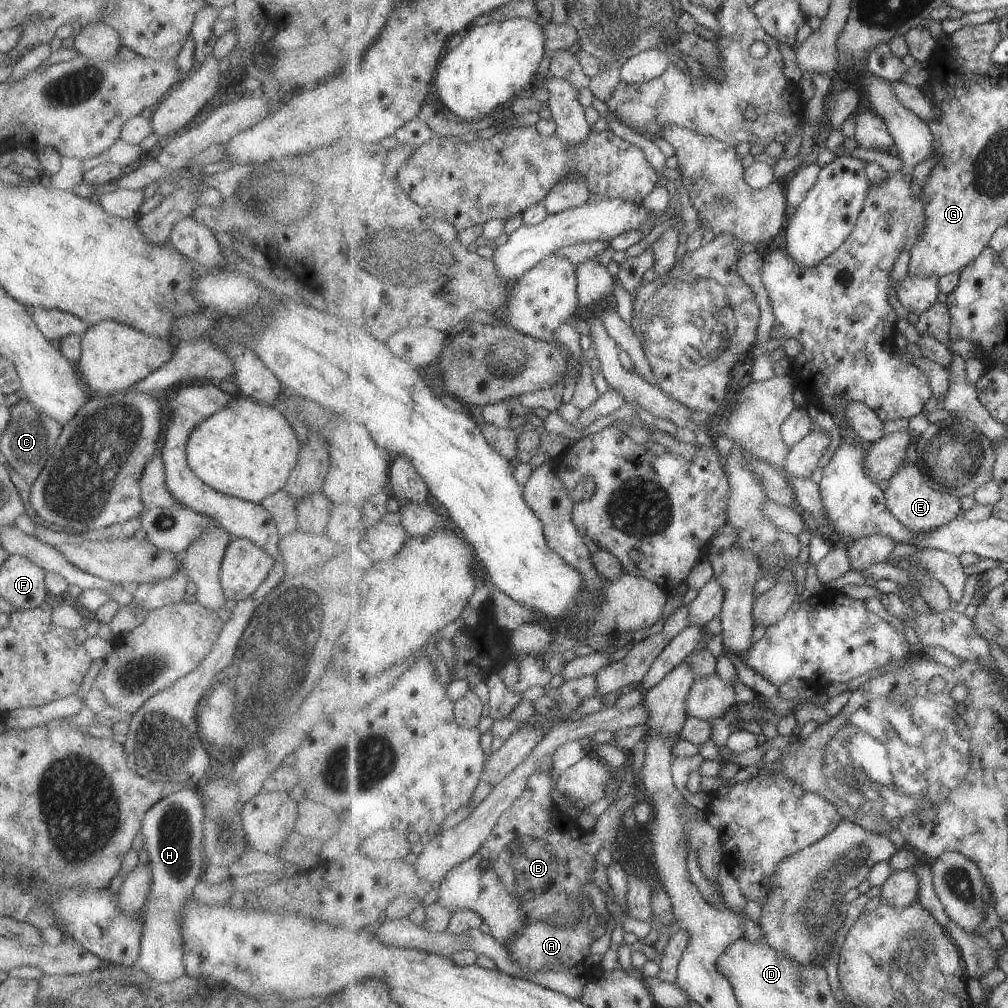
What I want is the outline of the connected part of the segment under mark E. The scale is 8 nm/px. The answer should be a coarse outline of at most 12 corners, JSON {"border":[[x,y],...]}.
{"border":[[917,462],[888,480],[890,511],[916,535],[963,513],[959,498],[935,490]]}

